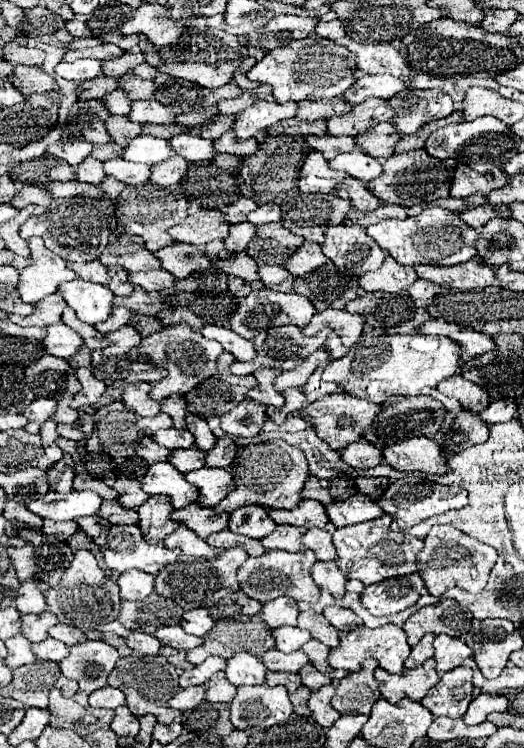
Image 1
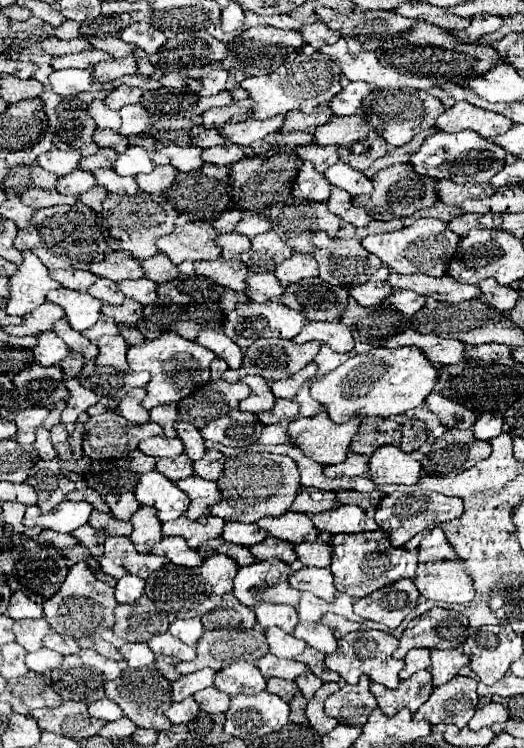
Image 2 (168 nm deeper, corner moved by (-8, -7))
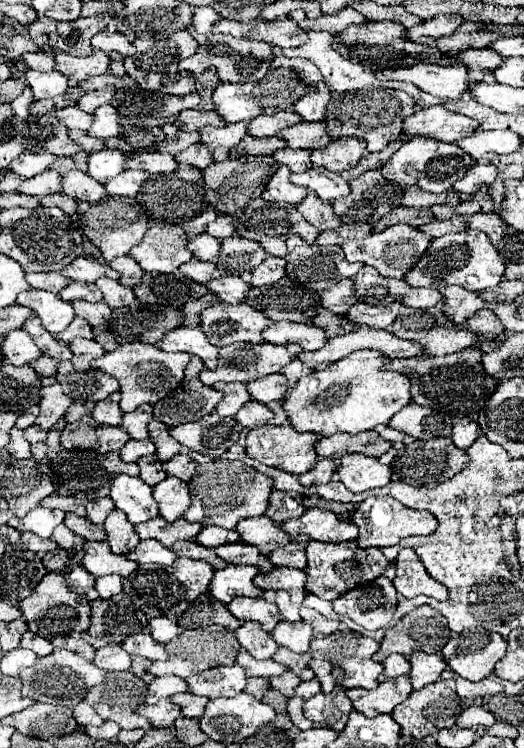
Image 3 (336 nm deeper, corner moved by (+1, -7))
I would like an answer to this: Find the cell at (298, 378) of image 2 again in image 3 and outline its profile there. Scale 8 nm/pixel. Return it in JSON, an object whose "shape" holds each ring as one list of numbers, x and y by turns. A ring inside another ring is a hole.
{"shape":[[269,374,265,378,259,378,255,382,249,382,247,384,247,392,251,394,253,400,257,400,261,404,277,402,287,392,287,380,285,380,283,374]]}

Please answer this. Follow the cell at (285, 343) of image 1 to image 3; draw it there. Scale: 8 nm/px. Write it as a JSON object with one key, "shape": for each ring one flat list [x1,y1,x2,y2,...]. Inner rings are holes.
{"shape":[[229,344,219,348,219,364,215,370,201,370,199,380,205,386,215,382,253,382,267,374,279,372,293,354,285,346,273,344]]}

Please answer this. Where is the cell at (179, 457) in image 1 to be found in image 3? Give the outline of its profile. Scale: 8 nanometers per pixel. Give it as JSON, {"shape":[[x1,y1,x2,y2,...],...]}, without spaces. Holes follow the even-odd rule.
{"shape":[[147,454,147,456,139,458,137,464,139,464,139,468,141,468,139,478,141,478,145,484,149,484,149,486,155,486,155,484,161,482,163,478,167,478,167,474,163,472,163,464,157,460,157,456]]}

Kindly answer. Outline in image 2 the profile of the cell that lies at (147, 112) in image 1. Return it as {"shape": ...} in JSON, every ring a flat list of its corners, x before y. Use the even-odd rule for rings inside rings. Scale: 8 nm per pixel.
{"shape":[[132,104,132,106,124,106,120,110,122,116,122,126,120,126,120,134,124,136,134,136,134,134,142,134,152,126,152,118,148,114,148,110,142,104]]}

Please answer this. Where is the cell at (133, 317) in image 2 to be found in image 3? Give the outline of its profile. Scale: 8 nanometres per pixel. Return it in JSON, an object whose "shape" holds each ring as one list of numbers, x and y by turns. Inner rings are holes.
{"shape":[[75,300,71,302,75,316,87,320,91,326,99,326,99,324,107,324,111,320,111,308,107,308,103,302,83,302,83,300]]}

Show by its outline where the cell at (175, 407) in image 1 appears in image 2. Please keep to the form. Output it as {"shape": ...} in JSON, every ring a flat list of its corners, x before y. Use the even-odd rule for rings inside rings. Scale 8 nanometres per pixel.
{"shape":[[164,404,164,406,156,406,150,410,150,420,158,422,160,426,164,426,164,432,168,438,176,438,176,424,180,420,178,416,178,406,176,404]]}

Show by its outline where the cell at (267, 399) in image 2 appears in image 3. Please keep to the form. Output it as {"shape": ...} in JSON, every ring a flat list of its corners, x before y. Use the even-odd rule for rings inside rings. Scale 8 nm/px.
{"shape":[[217,382,213,388,223,392,223,398,215,410,219,416,235,416,235,412,239,412,239,408,251,398,247,396,245,384,239,384,239,382,227,382,227,384]]}

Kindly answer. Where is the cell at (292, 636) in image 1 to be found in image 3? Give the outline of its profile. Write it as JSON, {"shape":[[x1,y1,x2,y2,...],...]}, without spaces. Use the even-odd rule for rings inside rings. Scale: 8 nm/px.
{"shape":[[243,622,237,630,235,630,235,638,239,640,239,644,257,660,265,660,271,658,277,650,275,640,271,640,271,636,267,632,263,632,261,624,255,622]]}

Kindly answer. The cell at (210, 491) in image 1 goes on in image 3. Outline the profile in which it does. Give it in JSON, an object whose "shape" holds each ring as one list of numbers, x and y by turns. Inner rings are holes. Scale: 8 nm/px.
{"shape":[[167,476,157,486,153,486,153,498,159,504,159,514,167,522,179,520,191,500,187,484,179,482,175,476]]}

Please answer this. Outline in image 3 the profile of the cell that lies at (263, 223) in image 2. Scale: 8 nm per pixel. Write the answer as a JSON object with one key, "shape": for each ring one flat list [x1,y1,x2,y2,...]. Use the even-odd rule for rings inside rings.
{"shape":[[219,214,215,222,205,226,205,234,213,236,213,238,219,238,219,240,227,238,227,236,233,236,235,234,235,218,227,216,227,214]]}

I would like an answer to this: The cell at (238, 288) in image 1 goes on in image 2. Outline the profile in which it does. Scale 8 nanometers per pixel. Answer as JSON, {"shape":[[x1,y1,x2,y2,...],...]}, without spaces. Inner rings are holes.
{"shape":[[226,290,226,292,224,292,224,296,222,296,222,304,220,304,220,308,222,308,222,310,226,310,226,312,230,312,238,302,246,302,246,300,248,300,248,296,246,296,244,292]]}

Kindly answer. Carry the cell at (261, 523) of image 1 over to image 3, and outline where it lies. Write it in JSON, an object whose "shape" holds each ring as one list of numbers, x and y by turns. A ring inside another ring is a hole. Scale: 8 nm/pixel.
{"shape":[[203,528,199,536,195,536,195,542,205,548,217,548,221,544,233,544,239,542,239,534,235,530,223,530,223,528]]}

